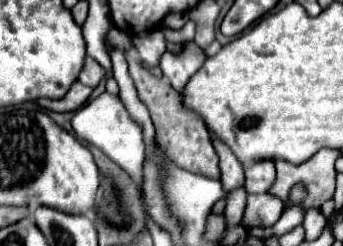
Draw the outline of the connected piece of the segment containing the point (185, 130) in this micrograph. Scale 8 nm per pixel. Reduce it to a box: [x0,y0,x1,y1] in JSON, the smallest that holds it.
[125,49,219,177]

